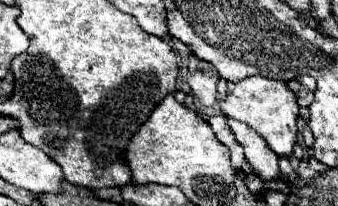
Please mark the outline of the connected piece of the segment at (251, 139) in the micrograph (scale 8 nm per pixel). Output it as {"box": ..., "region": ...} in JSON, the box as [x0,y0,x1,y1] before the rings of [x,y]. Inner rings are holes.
{"box":[228,120,280,182],"region":[[[228,120],[232,132],[236,134],[236,140],[242,144],[246,160],[252,168],[252,172],[256,176],[262,178],[262,182],[278,182],[280,180],[280,168],[278,162],[280,158],[274,156],[274,152],[270,152],[270,146],[266,144],[266,140],[262,140],[252,128],[248,128],[242,122],[236,120]]]}

